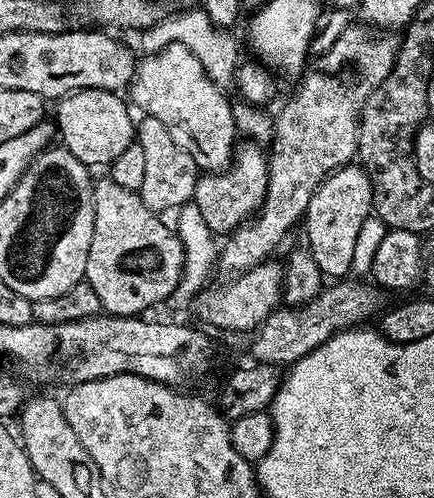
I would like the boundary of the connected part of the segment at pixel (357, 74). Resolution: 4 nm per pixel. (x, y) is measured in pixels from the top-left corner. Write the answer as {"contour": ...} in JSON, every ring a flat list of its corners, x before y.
{"contour":[[365,23,350,25,318,58,311,60,301,74,302,82,298,90,290,97,290,102,279,111,278,117,272,121,272,140,268,145,268,189,257,213,249,221,237,227,221,244,218,265,228,271,227,274,237,275,244,270,267,260,271,253,285,237,286,233,303,220,309,201,329,173,335,173,342,166,351,164,358,152,358,119,362,105,372,95,372,91,392,71,398,58,400,37,397,32,371,27]]}

